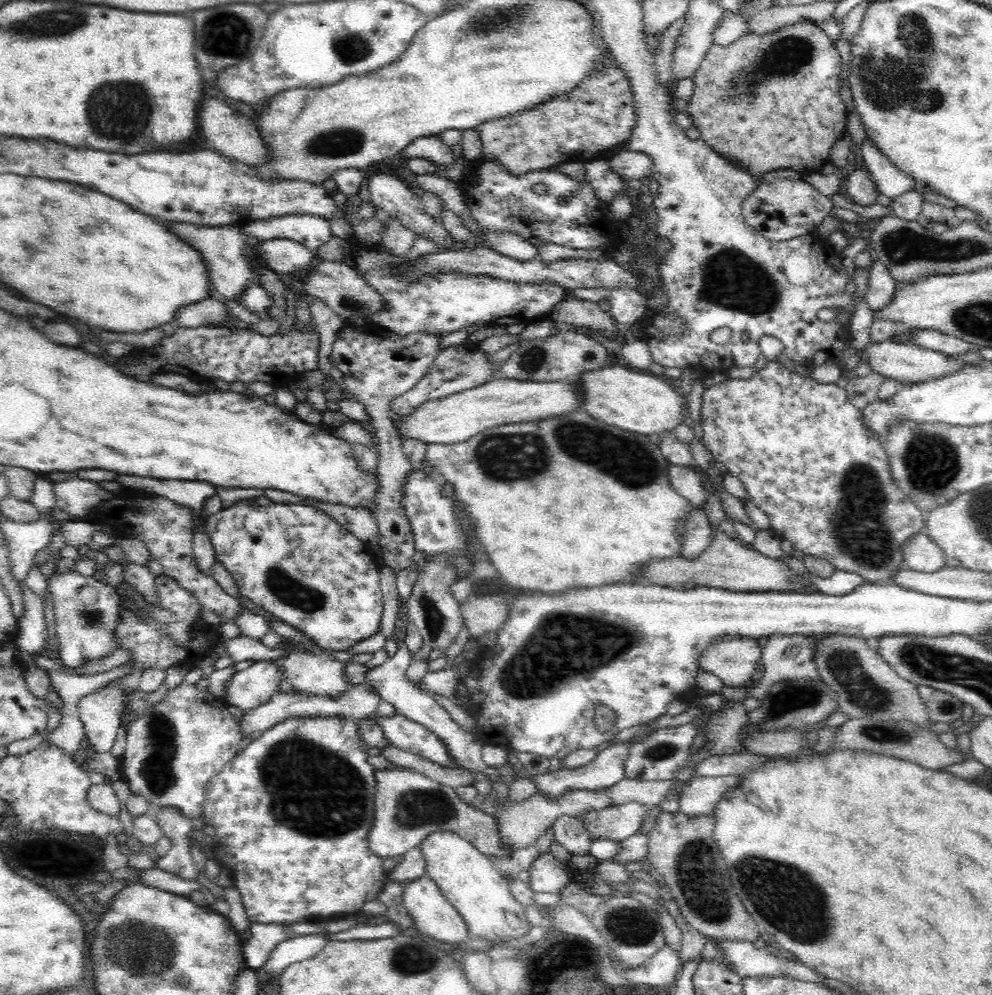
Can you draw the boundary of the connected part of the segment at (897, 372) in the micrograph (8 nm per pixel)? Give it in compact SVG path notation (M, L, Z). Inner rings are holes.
M892 340L871 343L863 356L868 358L873 372L877 372L887 378L894 378L894 380L899 382L906 382L906 380L908 382L928 382L928 380L956 374L956 372L960 372L966 366L975 366L972 363L964 362L964 360L942 352L920 347L912 343L897 343Z

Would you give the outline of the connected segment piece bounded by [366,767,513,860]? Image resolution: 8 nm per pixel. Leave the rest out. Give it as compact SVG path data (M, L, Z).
M406 767L378 769L375 772L375 779L377 785L374 822L366 839L370 841L372 852L380 859L403 855L410 849L419 847L428 834L442 830L455 832L486 856L512 856L510 847L502 847L498 821L492 815L464 803L458 798L454 788L437 783L428 776Z

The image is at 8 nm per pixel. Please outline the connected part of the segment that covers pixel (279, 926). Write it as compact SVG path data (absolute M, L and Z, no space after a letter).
M319 918L291 923L251 922L249 929L252 936L243 945L246 967L257 972L278 944L297 936L326 933L326 923L327 919Z

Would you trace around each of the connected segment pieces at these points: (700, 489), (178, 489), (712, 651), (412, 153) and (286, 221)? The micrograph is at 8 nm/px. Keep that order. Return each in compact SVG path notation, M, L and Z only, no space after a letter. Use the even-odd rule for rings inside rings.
M670 464L668 477L670 477L670 484L676 492L680 493L690 504L694 504L694 507L700 509L707 502L707 490L700 481L700 477L690 470L690 467Z
M118 474L114 481L122 488L154 493L186 506L193 511L196 520L203 514L205 501L218 495L215 485L199 480L166 480Z
M717 639L698 658L700 670L712 672L727 686L744 687L762 661L758 639Z
M438 135L416 138L412 144L408 144L399 155L395 156L395 158L406 159L410 157L428 159L436 165L449 165L456 160L454 158L454 148L445 144Z
M308 213L272 216L238 227L248 237L255 236L260 241L274 238L297 240L313 252L316 252L322 244L330 242L333 236L327 218Z

